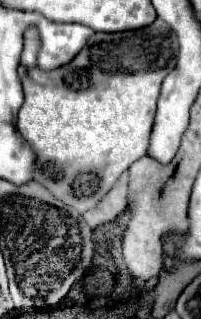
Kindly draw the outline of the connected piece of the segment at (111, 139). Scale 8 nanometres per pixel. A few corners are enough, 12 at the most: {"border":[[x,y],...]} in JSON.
{"border":[[158,17],[20,65],[34,181],[78,213],[146,153],[178,39]]}

